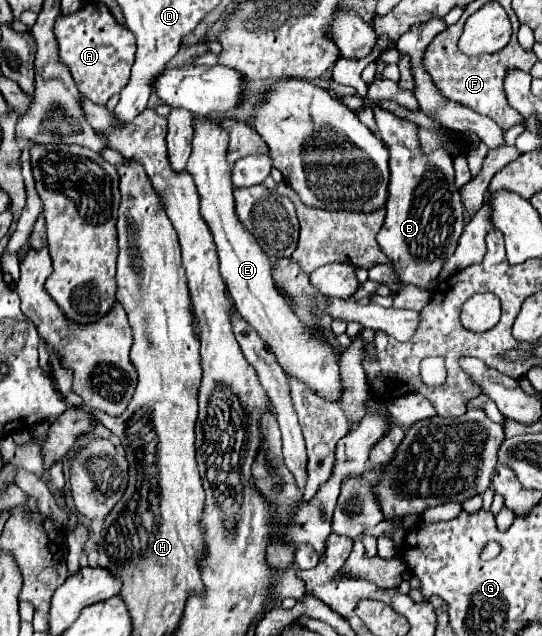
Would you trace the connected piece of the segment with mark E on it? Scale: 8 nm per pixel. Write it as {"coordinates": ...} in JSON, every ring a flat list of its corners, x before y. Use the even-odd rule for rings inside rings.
{"coordinates":[[194,116,194,140,192,140,192,154,188,160,188,172,194,178,194,184,198,188,200,194,200,214,204,218,204,222,208,224,212,236,214,236,214,244,218,248,218,258,220,258,220,274,224,278,226,290,230,300,234,302,238,314,258,332,258,336,268,344,268,348,272,350,272,354,276,356,278,364,294,378,298,378,302,384,306,384,306,388,310,388,310,392,318,394,324,400,330,402,340,402,344,390,340,384,340,376,338,376,338,350,332,344,326,344,322,340,316,338,316,334,312,332,310,326,304,326,302,320,292,312,292,308,288,306,288,302,284,300,284,296,276,290,274,278,272,278,272,262,266,256,266,252,260,248,260,244,254,240,254,236,244,228,244,224,240,224,236,210,234,210,234,196,232,196,232,184,230,184,230,164,226,160,226,152,228,152,228,130,224,130,220,126,220,120,216,116]]}

